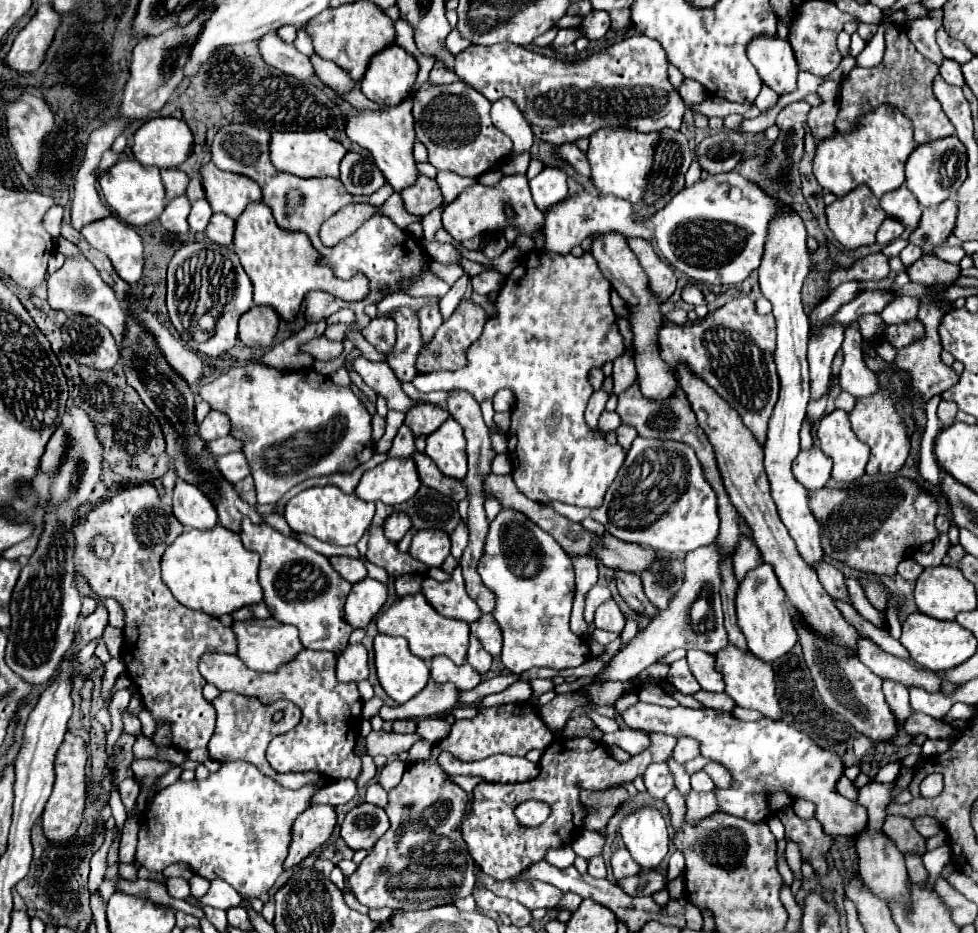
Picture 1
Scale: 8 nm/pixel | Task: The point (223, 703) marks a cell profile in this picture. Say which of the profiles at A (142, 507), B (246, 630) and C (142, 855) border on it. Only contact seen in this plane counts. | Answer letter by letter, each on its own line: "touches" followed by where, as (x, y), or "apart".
A: touches (215, 722)
B: apart
C: touches (269, 776)

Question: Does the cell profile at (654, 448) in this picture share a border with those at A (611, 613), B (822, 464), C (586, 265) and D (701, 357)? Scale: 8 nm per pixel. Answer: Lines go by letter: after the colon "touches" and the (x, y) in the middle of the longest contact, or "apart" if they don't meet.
A: apart
B: apart
C: touches (604, 495)
D: apart

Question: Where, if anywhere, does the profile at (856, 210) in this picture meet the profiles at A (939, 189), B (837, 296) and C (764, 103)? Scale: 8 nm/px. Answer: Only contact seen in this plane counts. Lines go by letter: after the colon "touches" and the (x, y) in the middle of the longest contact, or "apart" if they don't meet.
A: apart
B: apart
C: apart

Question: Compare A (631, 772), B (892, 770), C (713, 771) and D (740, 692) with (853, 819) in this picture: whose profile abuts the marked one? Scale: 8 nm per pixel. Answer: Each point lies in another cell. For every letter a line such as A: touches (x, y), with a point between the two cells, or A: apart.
A: touches (663, 733)
B: apart
C: touches (727, 771)
D: touches (772, 719)

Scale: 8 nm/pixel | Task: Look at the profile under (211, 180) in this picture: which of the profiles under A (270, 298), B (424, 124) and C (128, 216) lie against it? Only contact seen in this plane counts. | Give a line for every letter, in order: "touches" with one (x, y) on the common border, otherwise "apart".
A: touches (246, 207)
B: apart
C: apart

